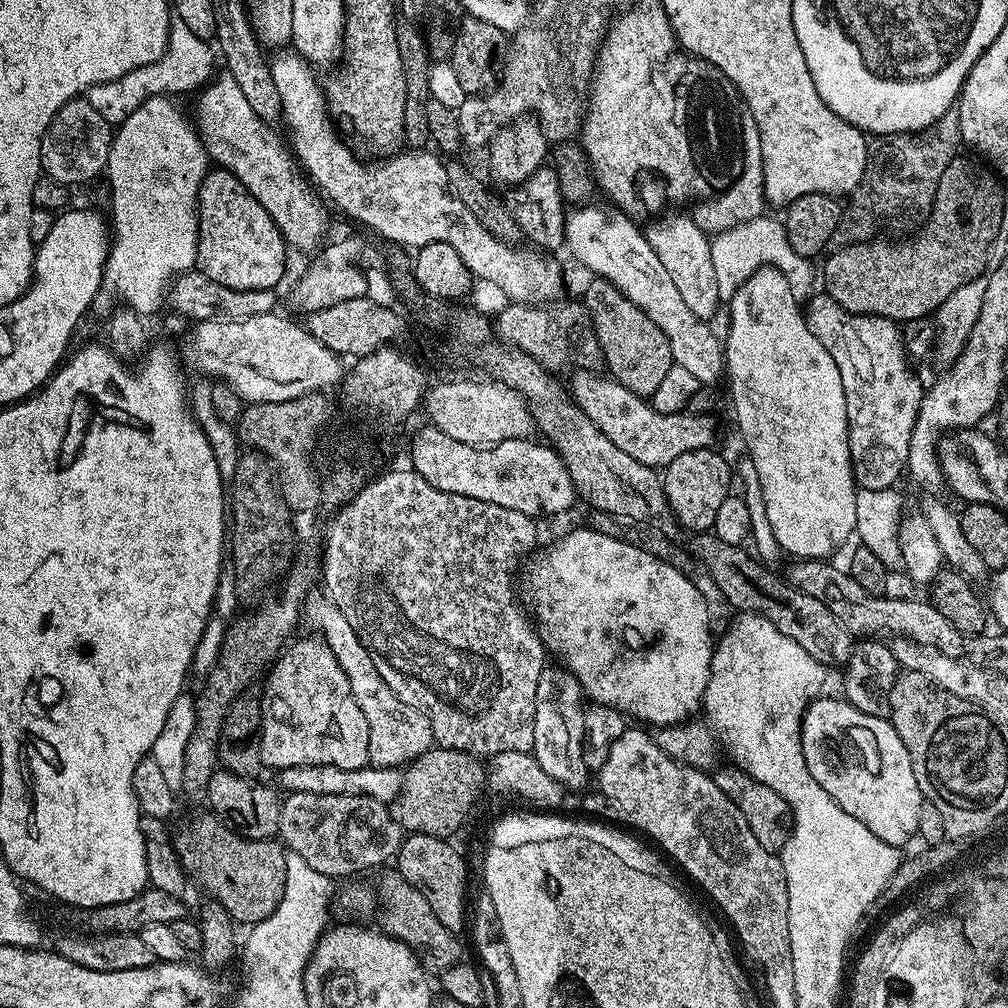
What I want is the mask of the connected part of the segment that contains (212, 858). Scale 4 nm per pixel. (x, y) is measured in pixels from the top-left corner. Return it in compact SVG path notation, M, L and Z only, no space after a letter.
M203 810L193 818L189 824L184 824L174 832L176 853L184 871L196 876L208 887L209 897L215 898L217 903L232 917L237 925L251 926L262 922L270 914L274 914L274 906L282 902L282 894L286 890L286 858L288 852L279 839L252 840L236 831L231 824L220 819L215 812Z

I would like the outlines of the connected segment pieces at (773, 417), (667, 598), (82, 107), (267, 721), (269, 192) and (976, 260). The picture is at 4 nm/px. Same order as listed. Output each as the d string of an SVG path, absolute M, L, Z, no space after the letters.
M762 267L756 271L753 276L746 278L744 285L737 290L734 298L727 305L728 308L728 337L725 335L722 340L724 349L724 366L726 369L726 384L728 380L728 388L732 391L732 408L736 411L736 424L740 427L740 436L744 439L744 444L748 447L746 452L747 459L754 462L754 470L758 470L758 482L762 482L762 502L766 502L766 518L770 521L770 530L774 530L774 538L778 542L781 553L792 555L792 558L801 560L822 560L831 557L831 552L836 552L848 539L853 539L856 531L855 522L855 496L858 489L856 476L852 472L852 455L850 454L850 442L848 441L848 419L846 418L846 390L842 390L842 374L838 374L838 366L834 366L834 358L830 358L830 350L826 350L826 346L822 346L822 342L818 342L818 338L814 338L814 334L810 334L810 326L806 319L805 313L802 311L801 301L790 290L790 282L786 282L786 278L778 269L770 267Z
M576 526L572 532L552 544L547 549L545 556L536 560L536 565L528 572L528 596L532 599L531 611L534 613L534 623L540 634L540 641L545 649L556 656L561 656L563 667L578 678L585 697L589 701L605 704L614 710L623 712L625 717L634 719L641 725L663 726L665 724L682 724L689 718L695 717L701 711L704 703L704 691L710 678L710 666L714 651L714 635L712 636L712 624L708 621L708 604L704 601L702 593L696 589L696 584L691 575L680 572L674 566L660 561L642 548L639 543L627 544L620 540L619 535L607 536L604 533L595 532L589 526Z
M87 98L66 102L62 110L54 114L42 138L40 167L43 175L65 186L84 184L87 180L94 179L96 175L101 175L107 166L113 133L113 125L108 124L106 118L102 118L98 110L94 110L94 106L90 106Z
M298 640L285 647L267 673L268 681L264 684L260 702L262 722L259 741L263 763L267 767L269 764L273 770L307 764L333 764L342 770L369 767L370 726L366 722L366 714L362 714L362 706L358 706L350 690L350 682L342 666L336 661L336 655L332 653L327 643Z
M230 75L219 76L199 93L200 109L194 120L209 161L234 174L234 178L238 178L238 182L258 198L266 214L270 214L284 235L284 243L289 249L315 253L325 243L324 235L328 232L325 201L298 167L289 145L280 141L275 132L277 129L254 114L246 94L242 94L242 86L238 86Z
M957 154L950 166L946 166L942 182L938 182L938 190L934 194L932 212L919 225L917 232L920 233L913 240L887 244L881 238L876 238L871 242L846 244L832 250L836 252L829 251L824 272L822 268L823 291L827 296L834 298L834 302L838 302L838 306L847 312L859 316L885 316L887 320L897 322L920 322L931 317L942 302L946 302L946 298L958 290L958 286L966 286L971 280L980 280L989 271L988 251L999 238L1000 227L1004 224L1004 192L1000 189L1001 181L987 167L984 169L979 159L976 160L967 160L964 154Z

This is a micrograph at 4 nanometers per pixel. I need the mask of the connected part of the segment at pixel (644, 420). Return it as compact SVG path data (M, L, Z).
M577 369L571 375L572 382L568 384L570 395L602 434L635 461L655 468L665 468L681 454L715 445L716 424L713 415L696 416L685 412L663 415L653 410L649 401L626 390L616 380L608 376L600 378L596 374L593 369Z

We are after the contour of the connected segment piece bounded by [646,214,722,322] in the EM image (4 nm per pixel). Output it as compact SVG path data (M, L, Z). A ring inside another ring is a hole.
M691 215L664 216L646 228L646 235L650 246L654 246L654 254L658 254L662 266L670 274L674 286L682 293L682 298L690 310L705 322L711 321L716 307L722 304L718 294L718 282L714 279L714 262L710 262L711 239L707 232L698 230Z

